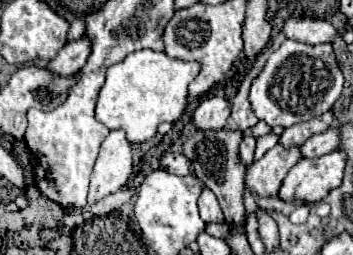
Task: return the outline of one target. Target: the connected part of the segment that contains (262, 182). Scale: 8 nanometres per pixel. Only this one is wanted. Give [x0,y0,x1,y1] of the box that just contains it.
[246,145,300,197]

